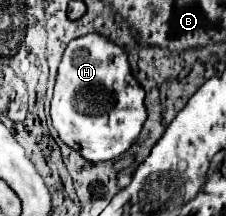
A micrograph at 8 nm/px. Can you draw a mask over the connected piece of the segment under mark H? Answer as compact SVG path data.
M102 34L74 38L60 62L52 98L52 126L64 144L90 162L122 156L146 122L144 88L132 74L128 54Z

